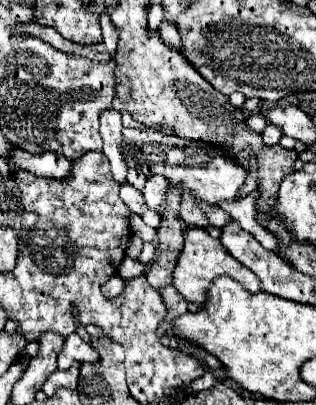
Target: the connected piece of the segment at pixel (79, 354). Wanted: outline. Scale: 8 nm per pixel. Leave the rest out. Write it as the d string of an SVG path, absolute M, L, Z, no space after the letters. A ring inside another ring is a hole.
M74 332L74 334L70 334L70 336L66 338L64 350L60 352L60 358L58 358L58 368L64 370L64 368L72 366L74 362L80 362L80 364L84 364L84 362L96 364L98 358L100 358L98 352L96 352L90 344L86 344L86 342Z

